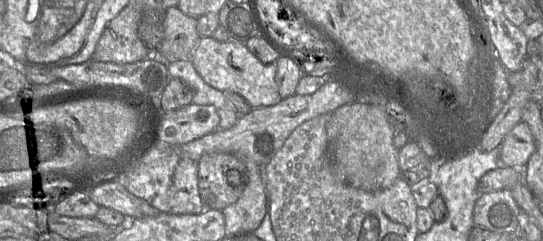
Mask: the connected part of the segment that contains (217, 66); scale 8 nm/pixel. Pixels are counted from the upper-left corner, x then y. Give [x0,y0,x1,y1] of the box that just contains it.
[191,37,282,109]

